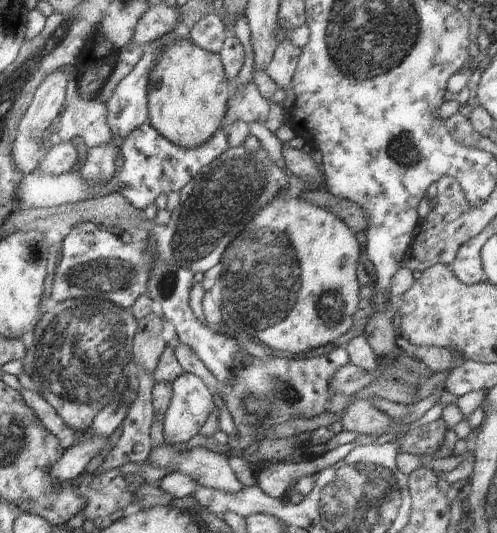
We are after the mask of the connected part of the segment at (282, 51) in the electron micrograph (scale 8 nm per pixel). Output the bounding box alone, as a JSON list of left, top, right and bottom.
[265,39,301,92]

